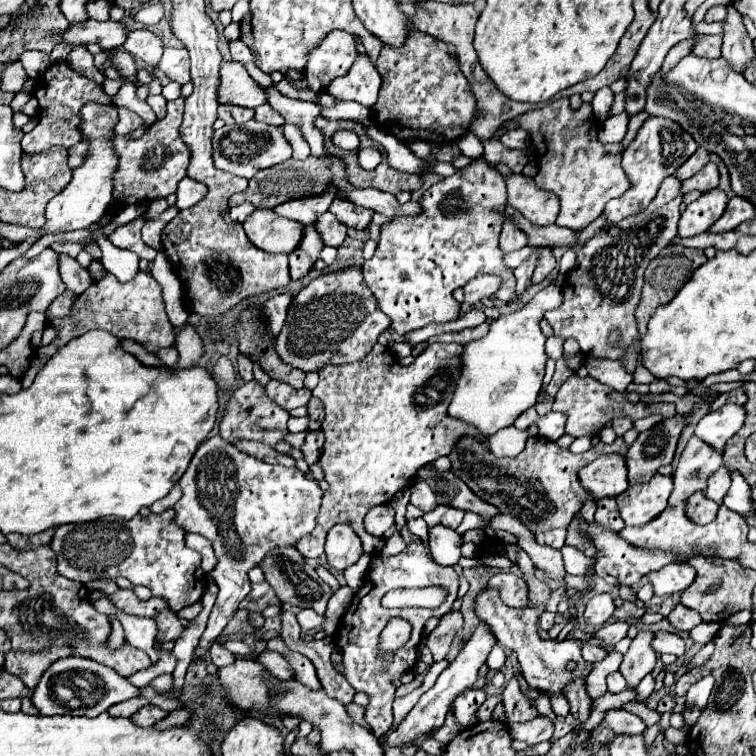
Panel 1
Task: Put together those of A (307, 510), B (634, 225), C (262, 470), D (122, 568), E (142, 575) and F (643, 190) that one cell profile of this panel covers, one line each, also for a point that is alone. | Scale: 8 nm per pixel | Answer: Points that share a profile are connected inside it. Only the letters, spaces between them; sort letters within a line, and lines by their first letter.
A C
B
D E
F

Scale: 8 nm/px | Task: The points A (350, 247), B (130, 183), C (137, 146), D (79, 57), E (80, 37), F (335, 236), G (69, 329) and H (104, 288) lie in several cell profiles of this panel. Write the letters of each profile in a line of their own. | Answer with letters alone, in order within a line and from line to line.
A
B C
D
E
F
G H

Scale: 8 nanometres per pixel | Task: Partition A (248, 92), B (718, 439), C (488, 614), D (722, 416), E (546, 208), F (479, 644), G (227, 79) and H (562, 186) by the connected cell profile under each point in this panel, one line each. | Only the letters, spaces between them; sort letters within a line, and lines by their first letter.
A G
B D
C
E
F
H

